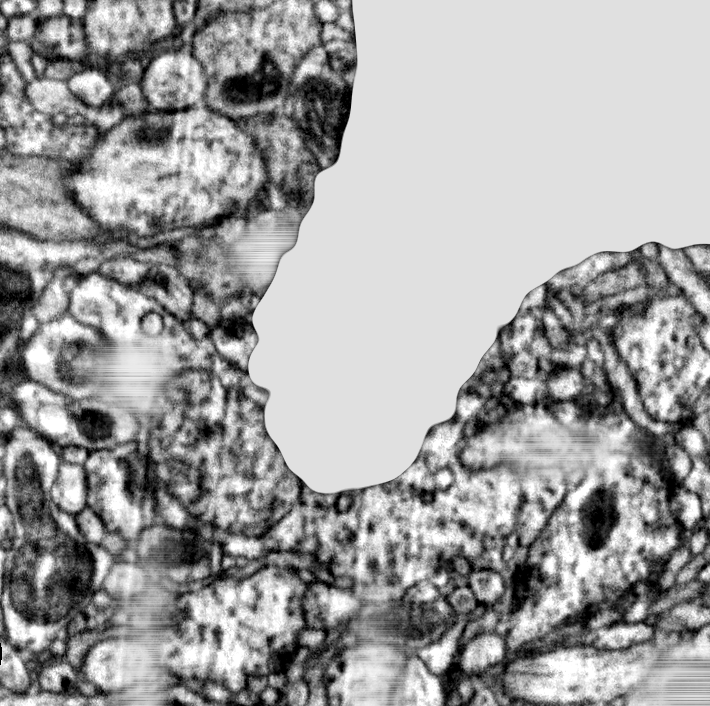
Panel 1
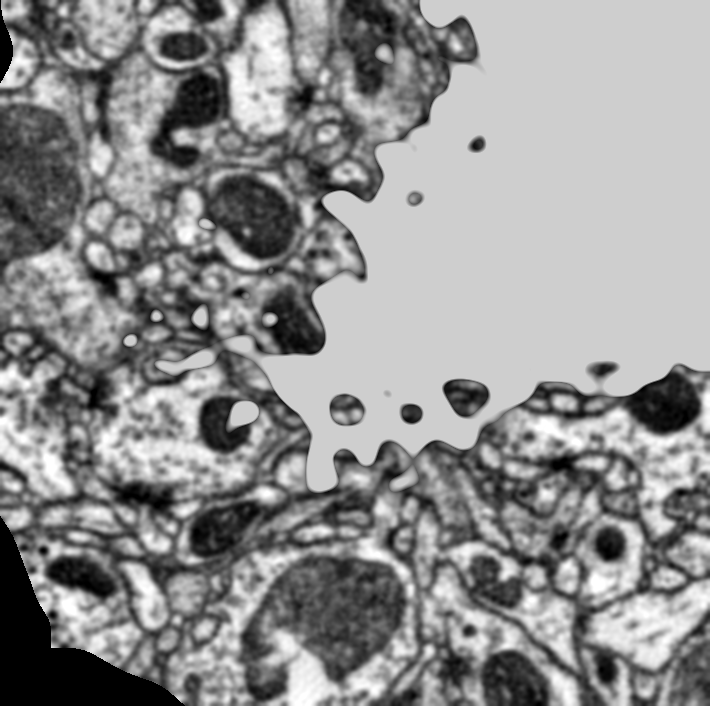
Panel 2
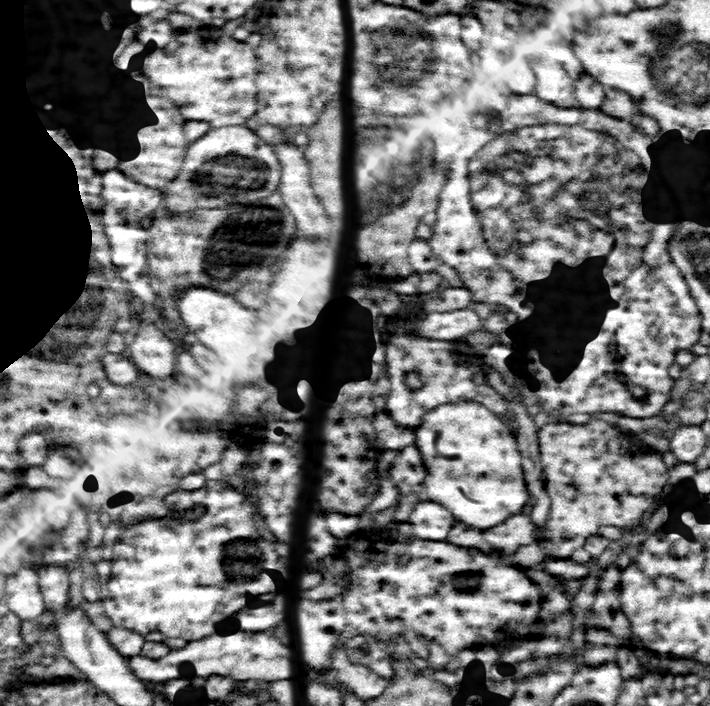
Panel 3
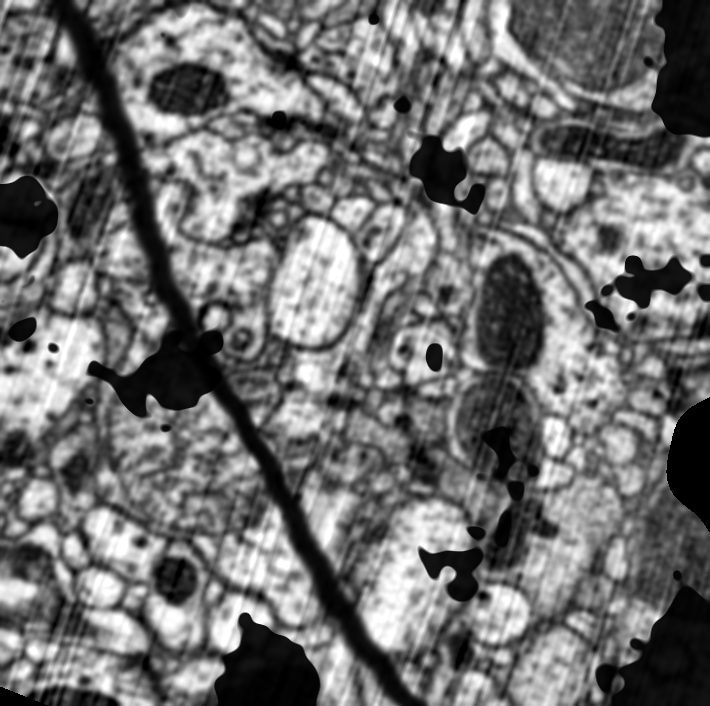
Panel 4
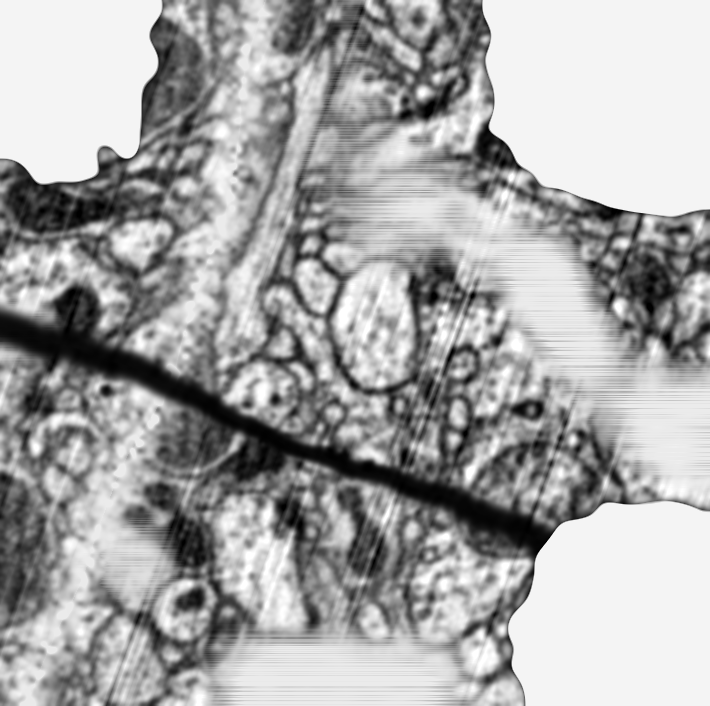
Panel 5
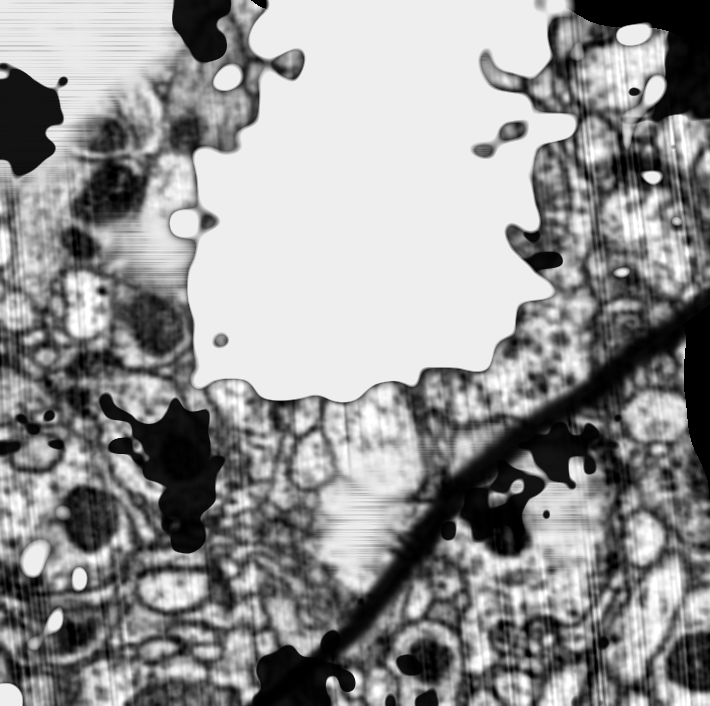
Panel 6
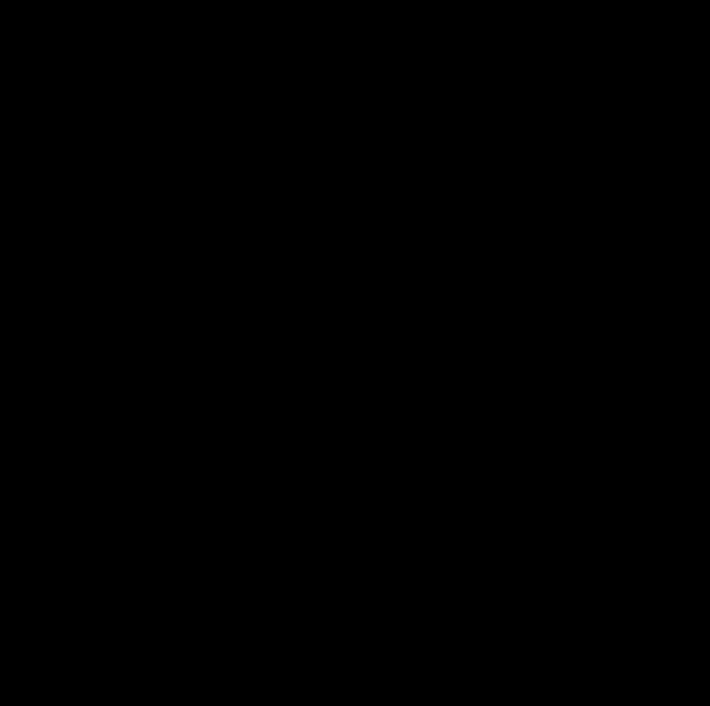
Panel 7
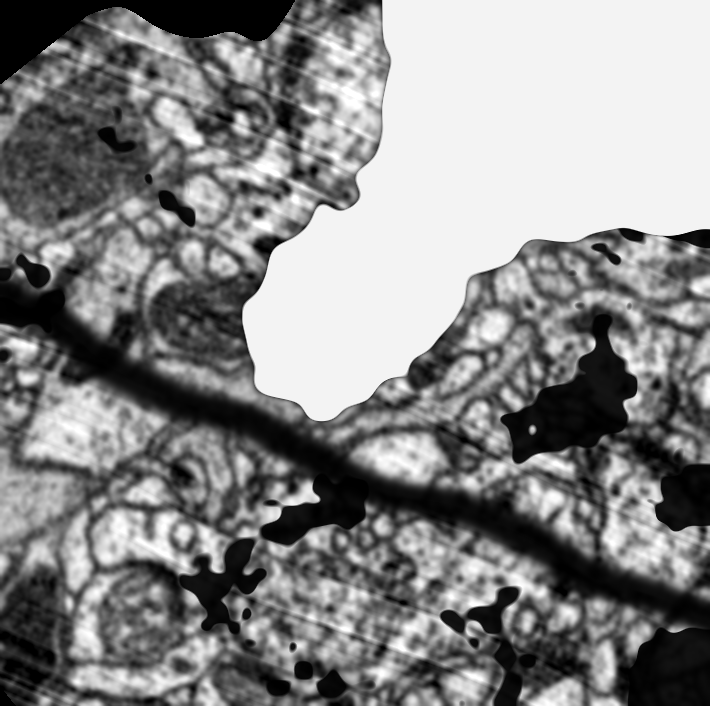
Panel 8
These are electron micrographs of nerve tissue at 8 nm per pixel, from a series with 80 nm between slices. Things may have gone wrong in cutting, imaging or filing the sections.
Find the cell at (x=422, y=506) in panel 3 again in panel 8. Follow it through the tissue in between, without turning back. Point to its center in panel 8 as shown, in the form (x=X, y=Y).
(x=476, y=419)

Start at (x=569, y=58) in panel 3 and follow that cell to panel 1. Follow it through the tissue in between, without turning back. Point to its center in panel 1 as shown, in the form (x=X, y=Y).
(x=118, y=492)

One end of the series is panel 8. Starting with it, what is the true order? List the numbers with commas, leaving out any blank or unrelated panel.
8, 1, 4, 5, 2, 6, 3

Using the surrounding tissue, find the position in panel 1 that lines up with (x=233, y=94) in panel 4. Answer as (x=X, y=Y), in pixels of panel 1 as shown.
(x=600, y=475)

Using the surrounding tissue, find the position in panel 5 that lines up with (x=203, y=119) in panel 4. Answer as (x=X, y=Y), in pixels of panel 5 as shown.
(x=497, y=166)

